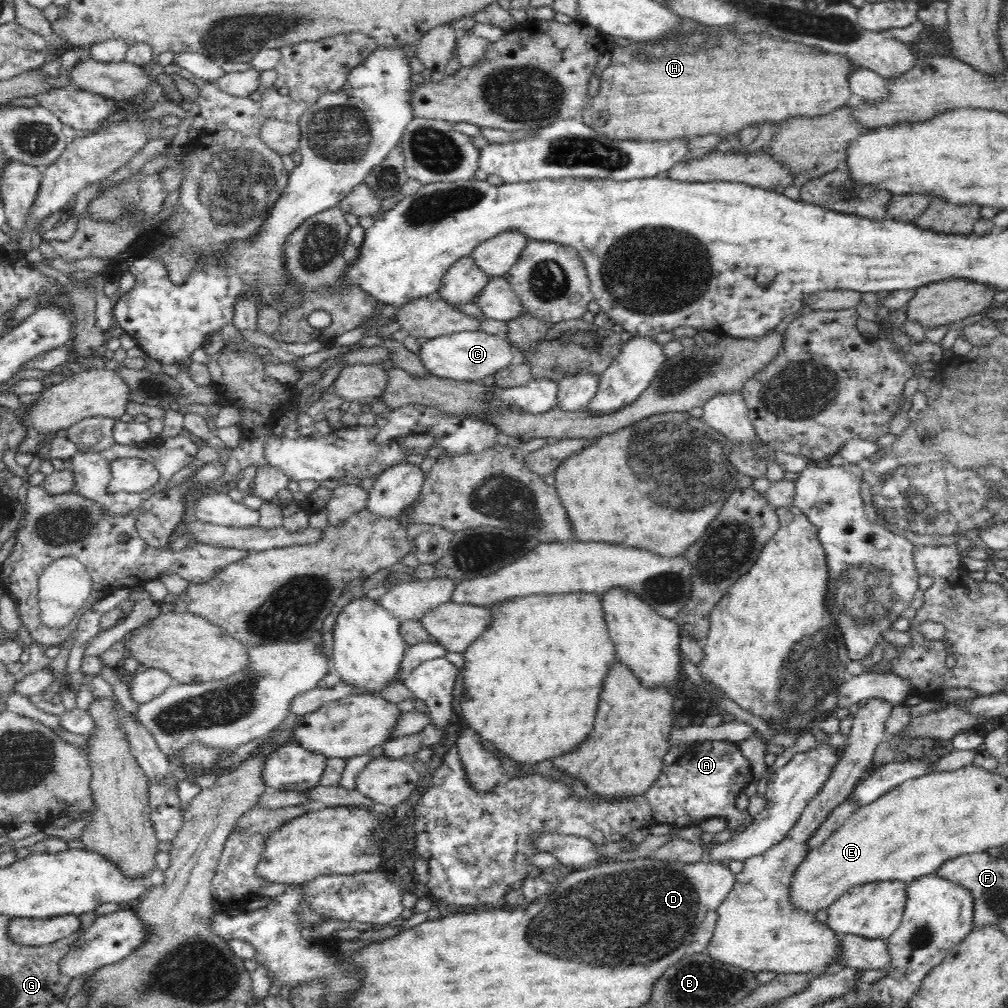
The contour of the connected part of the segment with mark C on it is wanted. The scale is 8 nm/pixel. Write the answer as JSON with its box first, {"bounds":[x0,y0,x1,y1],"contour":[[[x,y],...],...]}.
{"bounds":[418,330,517,382],"contour":[[[481,330],[455,332],[420,341],[418,356],[432,375],[457,381],[481,382],[485,376],[501,371],[517,361],[514,346],[506,335],[492,335]]]}

